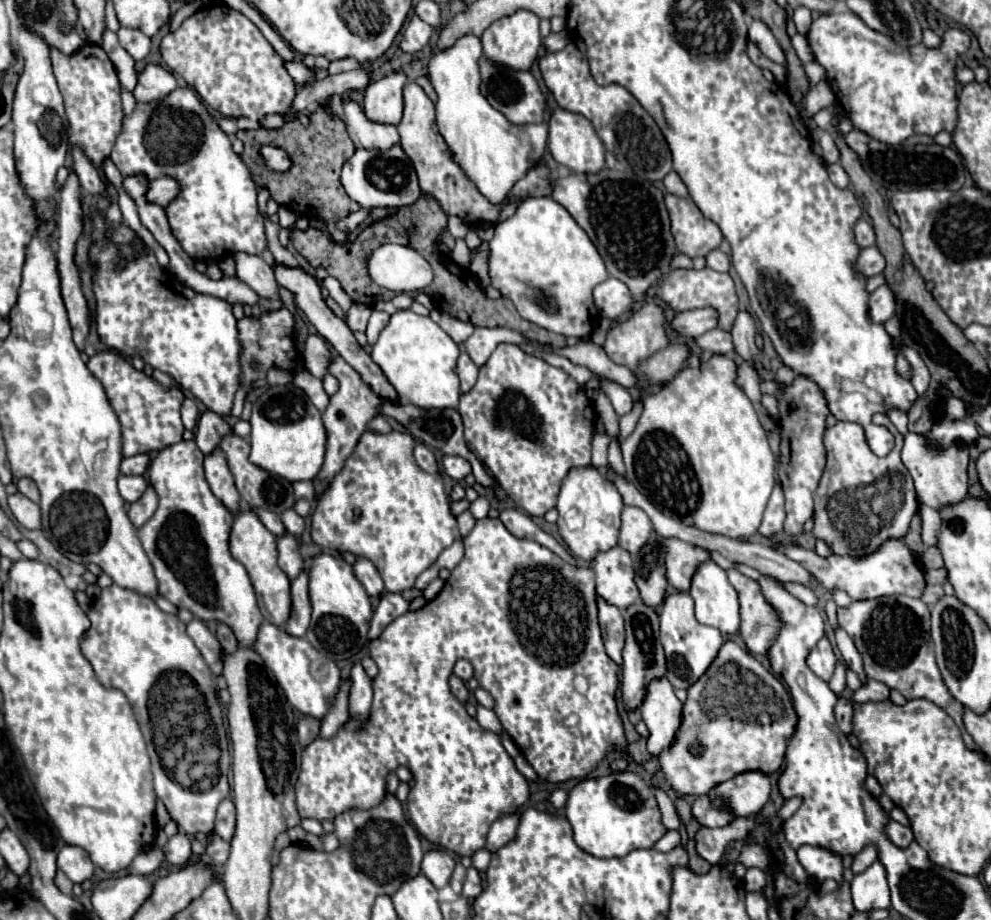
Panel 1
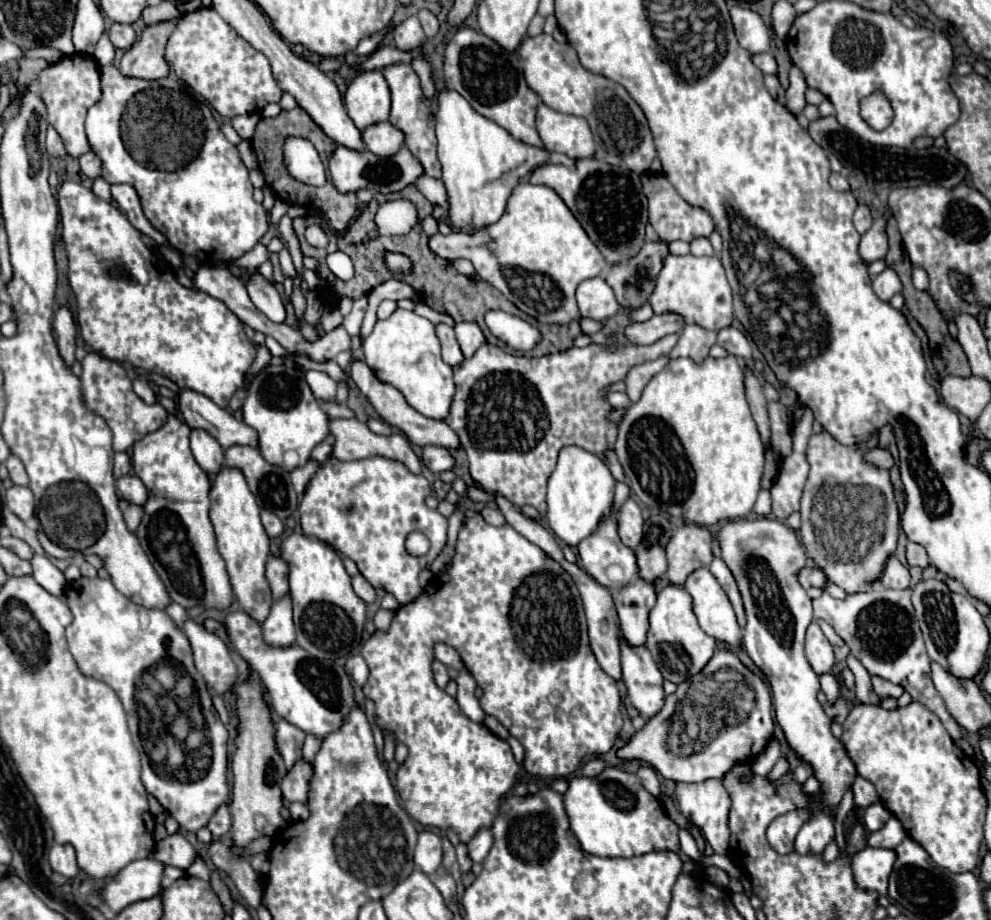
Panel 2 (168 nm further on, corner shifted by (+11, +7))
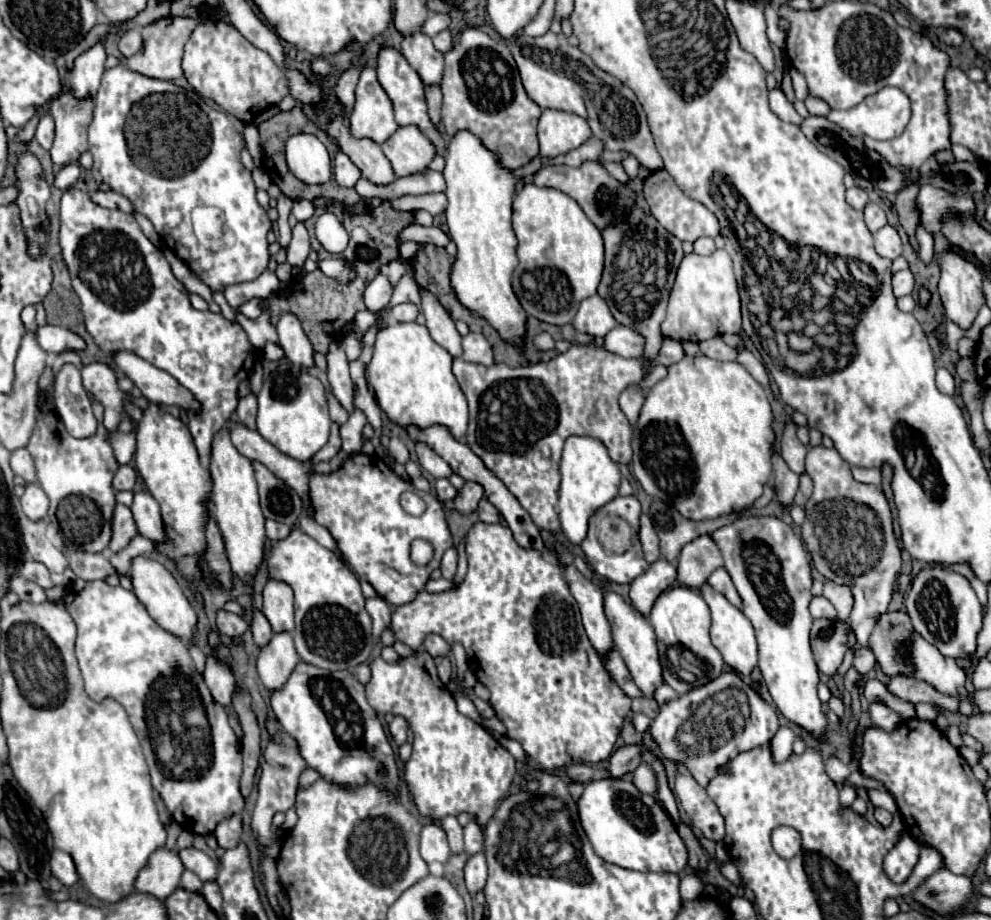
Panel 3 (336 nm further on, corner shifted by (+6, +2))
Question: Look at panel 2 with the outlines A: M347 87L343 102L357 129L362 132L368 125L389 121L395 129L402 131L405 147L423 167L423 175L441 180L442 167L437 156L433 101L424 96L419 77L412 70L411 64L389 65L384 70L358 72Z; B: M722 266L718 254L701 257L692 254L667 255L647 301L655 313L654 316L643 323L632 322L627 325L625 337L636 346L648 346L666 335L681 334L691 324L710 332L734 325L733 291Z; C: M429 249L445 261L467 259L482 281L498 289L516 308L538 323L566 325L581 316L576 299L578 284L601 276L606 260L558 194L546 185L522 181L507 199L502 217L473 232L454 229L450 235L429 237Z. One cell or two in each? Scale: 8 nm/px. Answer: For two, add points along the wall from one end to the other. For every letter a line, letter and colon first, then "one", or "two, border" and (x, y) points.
A: two, border (383, 70), (383, 77), (387, 82), (390, 92), (389, 120)
B: two, border (655, 314), (671, 311), (677, 312), (687, 324)
C: one

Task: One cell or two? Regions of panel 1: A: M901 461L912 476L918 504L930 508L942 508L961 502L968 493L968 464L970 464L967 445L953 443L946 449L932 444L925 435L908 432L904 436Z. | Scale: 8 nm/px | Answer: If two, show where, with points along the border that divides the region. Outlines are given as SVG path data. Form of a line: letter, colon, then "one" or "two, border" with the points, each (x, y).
A: one

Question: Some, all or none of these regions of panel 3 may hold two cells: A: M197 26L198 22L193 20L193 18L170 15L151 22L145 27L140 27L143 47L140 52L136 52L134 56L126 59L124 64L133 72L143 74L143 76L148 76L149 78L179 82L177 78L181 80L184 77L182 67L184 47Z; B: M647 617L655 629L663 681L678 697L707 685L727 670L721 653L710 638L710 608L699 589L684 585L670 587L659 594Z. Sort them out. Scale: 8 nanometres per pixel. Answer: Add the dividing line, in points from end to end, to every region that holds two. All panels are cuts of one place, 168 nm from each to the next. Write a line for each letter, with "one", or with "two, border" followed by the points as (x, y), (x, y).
A: one
B: one

